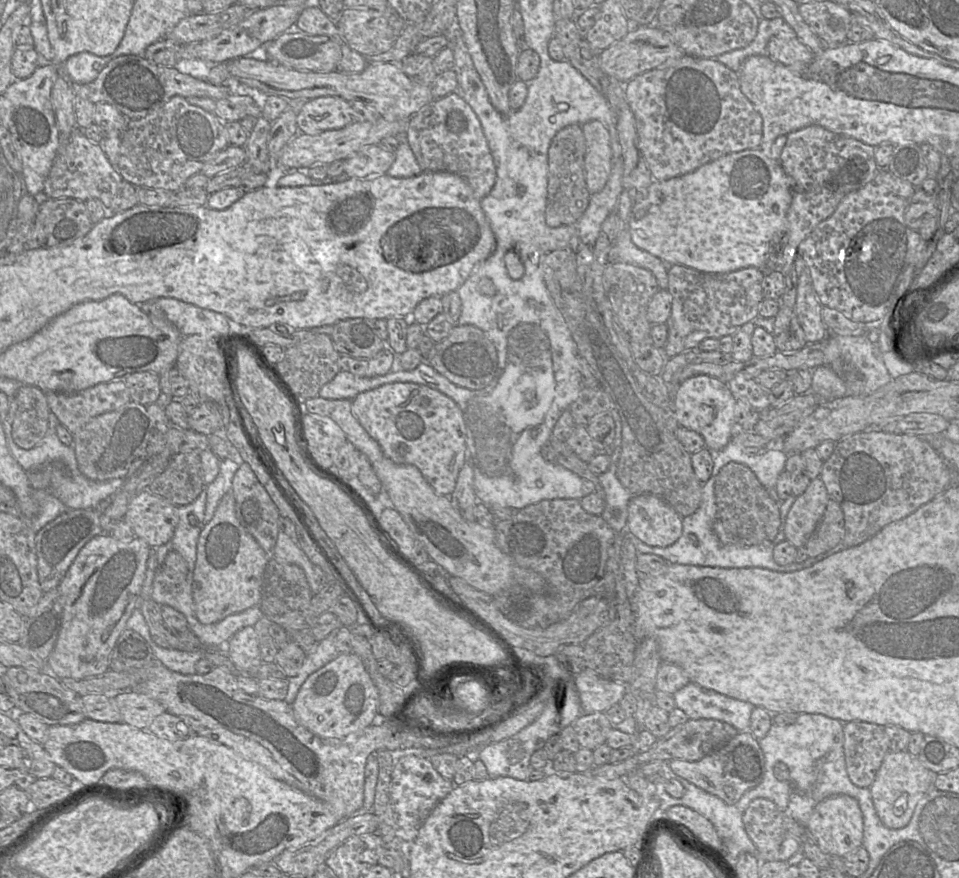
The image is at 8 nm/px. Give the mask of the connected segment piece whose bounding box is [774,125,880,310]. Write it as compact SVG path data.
M810 125L787 134L778 162L791 181L792 200L786 213L786 230L782 246L774 247L774 266L784 277L785 290L780 299L784 308L795 310L798 276L795 258L798 247L816 226L830 217L850 192L871 183L880 169L874 158L875 147L832 132L819 125Z

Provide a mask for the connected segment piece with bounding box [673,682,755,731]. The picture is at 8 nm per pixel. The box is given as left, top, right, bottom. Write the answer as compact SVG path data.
M691 682L676 691L673 698L676 708L685 712L689 719L714 719L726 722L738 731L749 731L751 713L755 707L750 702L703 688Z

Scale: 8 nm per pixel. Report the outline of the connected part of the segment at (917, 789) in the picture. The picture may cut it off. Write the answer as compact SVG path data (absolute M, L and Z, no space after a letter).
M907 750L889 751L869 787L873 804L881 822L888 828L903 828L910 822L918 802L932 789L927 769L917 756Z

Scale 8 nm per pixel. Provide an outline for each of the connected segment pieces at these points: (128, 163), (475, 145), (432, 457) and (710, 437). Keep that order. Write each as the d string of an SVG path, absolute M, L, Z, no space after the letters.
M176 95L146 117L127 120L121 135L117 172L136 188L176 191L189 177L200 173L206 162L230 145L222 120Z
M457 94L436 99L412 116L405 136L423 172L449 172L462 177L479 200L486 197L496 181L496 167L481 123L472 108Z
M393 382L358 394L354 399L351 400L351 404L352 413L354 414L354 416L357 418L361 426L367 431L367 433L379 443L384 454L389 459L398 464L408 464L416 466L437 494L441 496L450 496L452 494L456 486L459 472L464 464L467 462L467 425L465 423L461 408L454 400L452 400L450 397L446 396L442 392L425 385L411 382Z
M695 375L680 384L671 406L679 426L700 434L705 441L705 447L716 453L730 442L735 433L736 400L728 385L720 379L708 375Z

